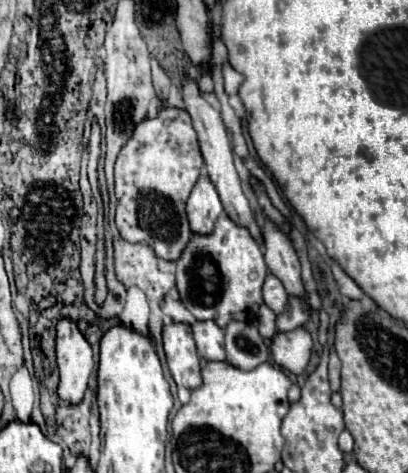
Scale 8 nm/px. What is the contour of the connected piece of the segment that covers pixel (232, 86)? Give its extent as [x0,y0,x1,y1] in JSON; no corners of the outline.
[223,62,243,96]

